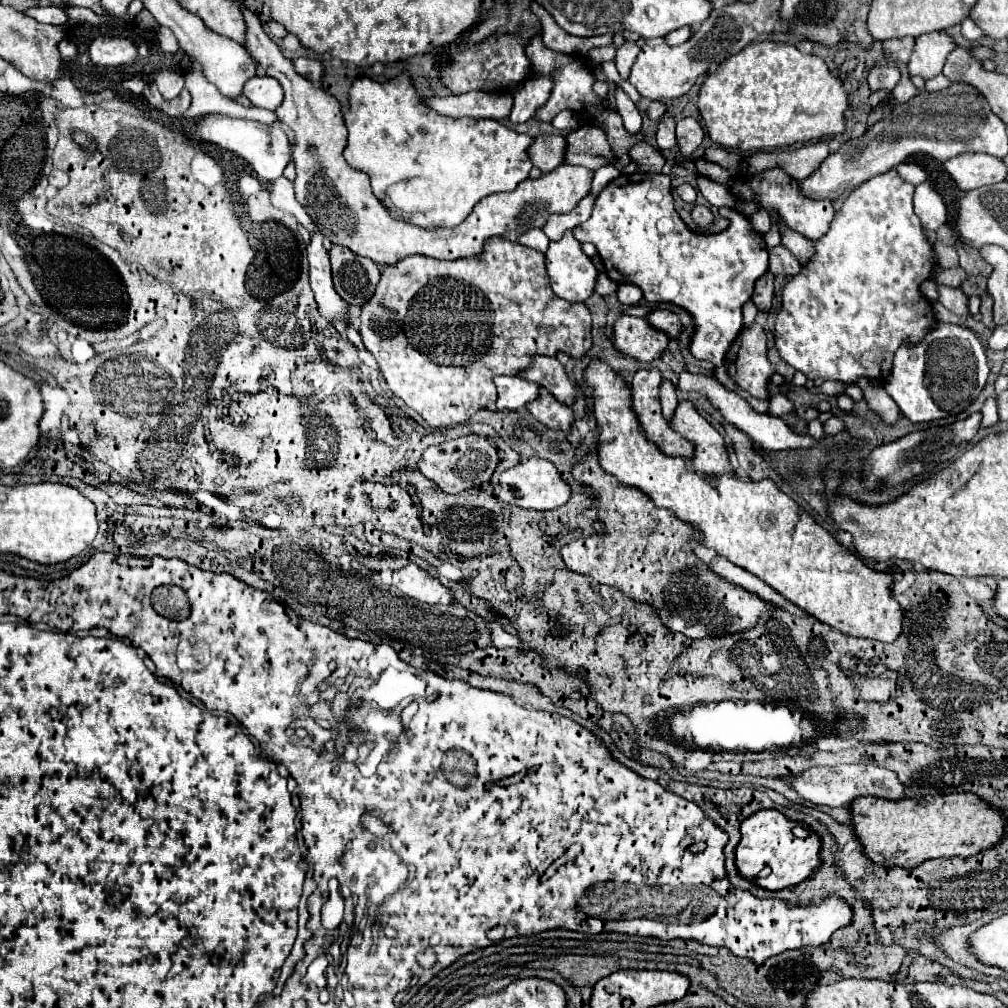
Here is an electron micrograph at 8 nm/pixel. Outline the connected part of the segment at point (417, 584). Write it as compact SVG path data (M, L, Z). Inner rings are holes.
M407 565L403 569L393 571L391 583L411 599L423 603L449 603L451 595L449 589L443 587L437 579L433 579L427 571L419 569L417 565Z

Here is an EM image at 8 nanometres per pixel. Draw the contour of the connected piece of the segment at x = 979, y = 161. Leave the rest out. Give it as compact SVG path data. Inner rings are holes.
M963 153L943 163L947 173L963 191L971 191L983 185L993 185L1005 179L1007 167L1001 159L985 153Z

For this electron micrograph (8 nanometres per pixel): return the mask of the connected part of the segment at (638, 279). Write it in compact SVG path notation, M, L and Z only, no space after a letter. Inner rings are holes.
M633 173L613 179L597 197L591 217L573 229L573 235L581 243L593 243L603 261L605 273L615 283L633 283L641 287L643 295L651 303L673 303L693 317L693 337L689 351L695 359L709 361L715 367L723 365L725 353L743 329L741 307L751 299L755 281L765 275L769 267L767 245L763 235L753 229L749 219L735 209L721 207L719 213L729 219L729 227L721 233L695 233L673 207L671 179L663 173Z

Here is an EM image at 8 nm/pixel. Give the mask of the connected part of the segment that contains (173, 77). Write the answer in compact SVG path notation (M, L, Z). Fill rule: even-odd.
M161 71L157 75L155 83L157 83L157 87L165 99L175 99L183 89L183 77L173 73L173 71Z

